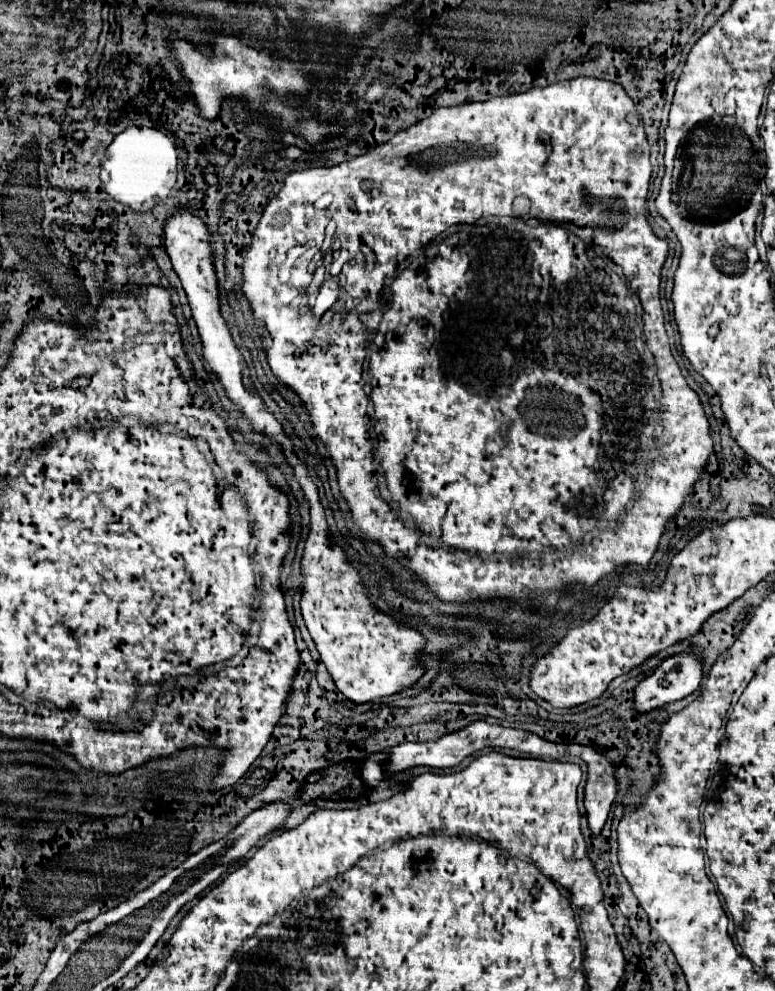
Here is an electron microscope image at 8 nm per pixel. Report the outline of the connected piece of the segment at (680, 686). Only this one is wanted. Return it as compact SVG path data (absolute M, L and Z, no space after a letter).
M675 655L675 657L669 657L665 659L651 675L647 675L643 681L639 681L639 685L635 687L633 691L633 709L643 715L643 713L649 713L653 709L661 709L673 701L679 701L683 697L687 697L689 693L693 693L699 683L701 683L701 667L703 663L699 661L697 655Z

